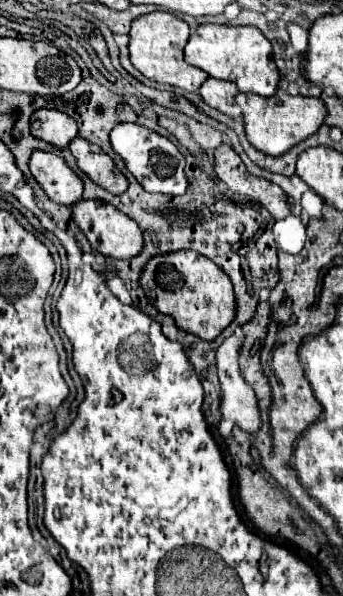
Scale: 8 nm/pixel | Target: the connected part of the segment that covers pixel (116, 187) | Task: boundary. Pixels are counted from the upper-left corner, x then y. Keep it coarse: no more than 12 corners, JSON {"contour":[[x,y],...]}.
{"contour":[[77,137],[69,143],[79,169],[113,195],[127,177],[99,145]]}

